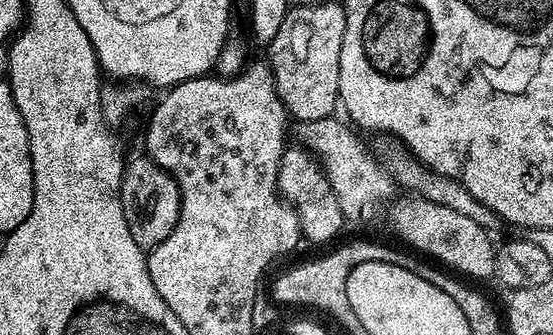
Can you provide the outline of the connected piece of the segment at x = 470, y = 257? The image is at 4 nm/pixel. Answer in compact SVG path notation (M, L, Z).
M399 196L394 199L395 211L391 214L391 226L412 246L407 245L412 251L420 250L428 254L423 256L436 258L435 262L442 264L448 271L458 272L468 279L490 279L494 275L497 246L491 243L492 235L481 228L481 224L469 220L469 216L461 212L453 212L453 208L445 208L445 204L433 204L418 196L403 197L407 198Z

